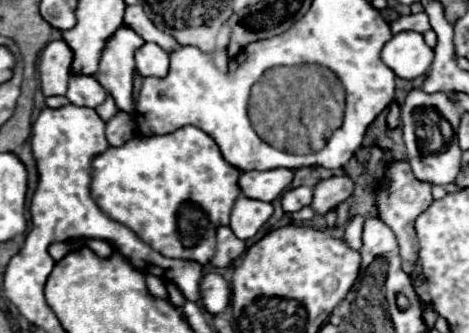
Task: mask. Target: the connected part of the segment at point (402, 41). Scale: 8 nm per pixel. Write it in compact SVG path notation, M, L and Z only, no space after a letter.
M402 31L394 35L382 49L382 61L400 79L422 77L434 61L434 51L424 43L416 31Z

